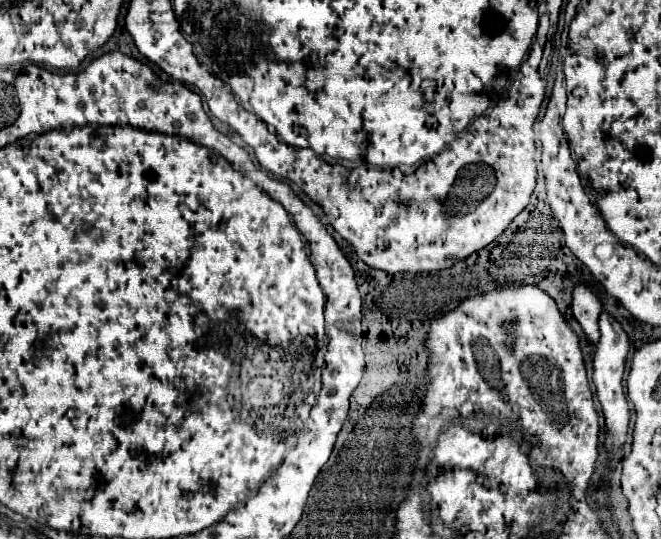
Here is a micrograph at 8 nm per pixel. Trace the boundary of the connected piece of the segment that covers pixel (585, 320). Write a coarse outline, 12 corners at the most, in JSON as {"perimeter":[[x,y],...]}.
{"perimeter":[[589,285],[573,289],[573,317],[589,341],[599,339],[601,299]]}

